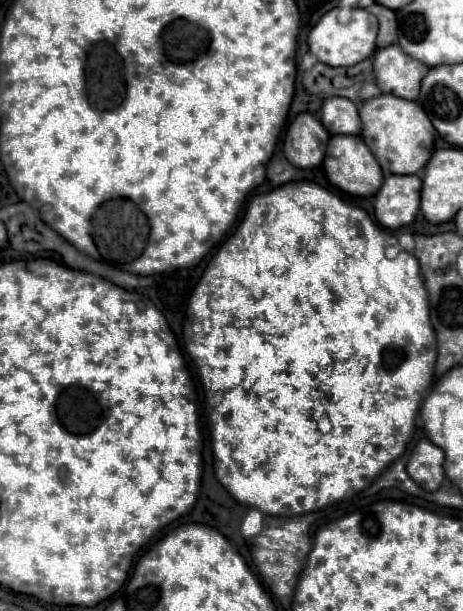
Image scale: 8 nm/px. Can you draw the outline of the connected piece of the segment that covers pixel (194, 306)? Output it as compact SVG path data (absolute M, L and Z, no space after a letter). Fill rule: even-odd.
M308 180L288 182L266 194L254 196L242 222L212 256L202 278L198 280L194 294L190 296L188 314L192 322L184 328L184 346L198 368L206 406L210 408L208 420L212 424L216 478L240 504L254 506L270 516L294 516L320 510L364 490L404 452L414 430L414 416L420 408L422 396L432 384L436 334L430 324L428 292L424 288L418 260L401 249L392 232L372 222L366 210L346 204L340 196Z

